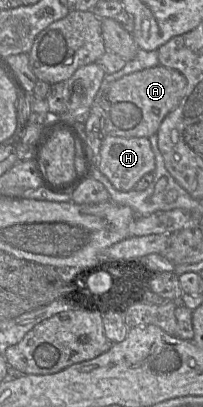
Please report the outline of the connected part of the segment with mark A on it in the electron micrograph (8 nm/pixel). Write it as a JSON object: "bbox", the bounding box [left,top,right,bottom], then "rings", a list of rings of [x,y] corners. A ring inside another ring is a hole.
{"bbox":[90,65,187,138],"rings":[[[157,65],[121,77],[112,82],[106,91],[99,89],[90,111],[103,119],[107,135],[149,138],[157,133],[163,119],[178,106],[186,85],[187,80],[181,72]]]}

